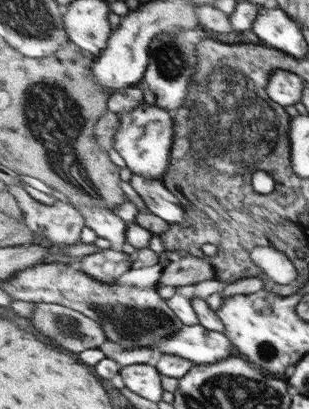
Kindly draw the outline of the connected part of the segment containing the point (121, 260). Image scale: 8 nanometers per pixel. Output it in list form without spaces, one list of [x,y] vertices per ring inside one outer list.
[[[115,247],[82,258],[81,270],[103,283],[114,284],[134,264],[130,254]]]

